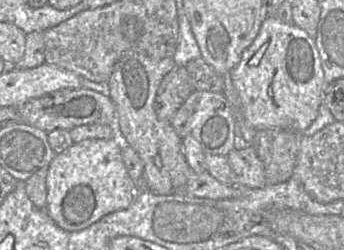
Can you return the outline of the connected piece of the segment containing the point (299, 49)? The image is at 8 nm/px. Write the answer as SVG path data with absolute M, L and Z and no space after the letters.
M276 16L263 20L257 36L230 74L239 98L239 116L254 129L279 128L302 134L314 122L323 103L325 76L314 39L295 24L284 23Z

